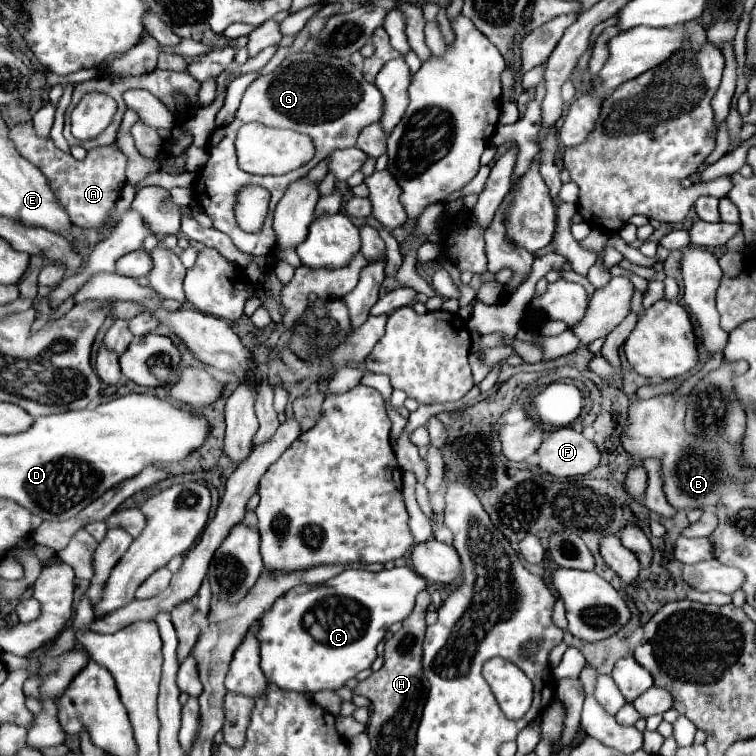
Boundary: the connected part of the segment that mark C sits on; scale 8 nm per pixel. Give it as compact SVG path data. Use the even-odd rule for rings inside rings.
M393 567L391 571L383 569L379 573L369 573L369 571L361 571L361 569L345 569L343 573L327 579L327 583L319 583L319 585L297 585L293 587L291 591L287 591L283 597L279 597L273 607L261 617L261 625L259 625L259 633L257 633L257 639L259 639L259 655L261 655L261 671L265 673L267 681L269 683L275 683L279 689L285 689L285 691L297 691L297 693L317 693L317 691L323 691L323 689L339 689L345 685L347 679L355 677L359 671L363 669L369 669L371 663L375 661L377 653L375 653L375 647L377 643L385 637L387 629L391 627L391 623L397 623L397 621L403 621L415 607L415 597L421 589L427 587L427 579L423 579L421 575L417 575L411 567Z

